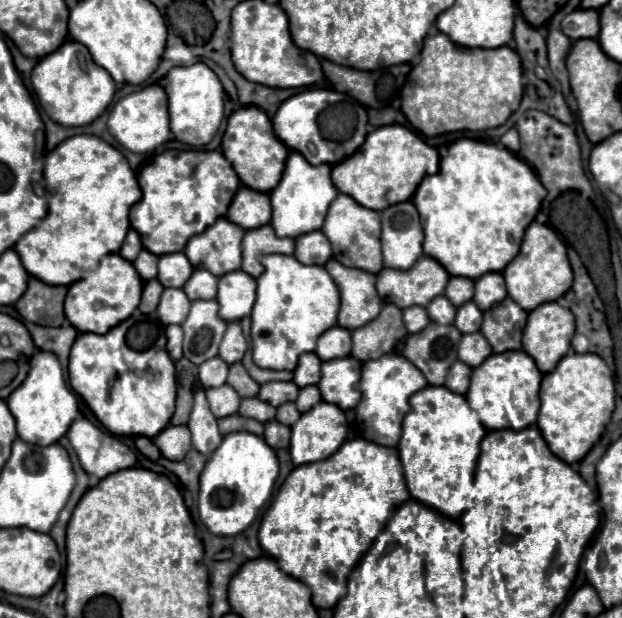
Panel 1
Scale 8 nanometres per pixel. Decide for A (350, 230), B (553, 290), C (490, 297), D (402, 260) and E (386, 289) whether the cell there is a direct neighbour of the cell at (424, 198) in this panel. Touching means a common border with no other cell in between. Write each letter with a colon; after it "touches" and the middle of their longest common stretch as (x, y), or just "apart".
A: apart
B: touches (520, 245)
C: touches (488, 272)
D: touches (420, 223)
E: touches (439, 263)

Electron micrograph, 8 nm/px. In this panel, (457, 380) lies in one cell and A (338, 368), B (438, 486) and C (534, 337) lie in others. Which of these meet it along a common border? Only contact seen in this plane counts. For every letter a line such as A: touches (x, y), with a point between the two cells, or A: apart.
A: apart
B: touches (453, 391)
C: apart

